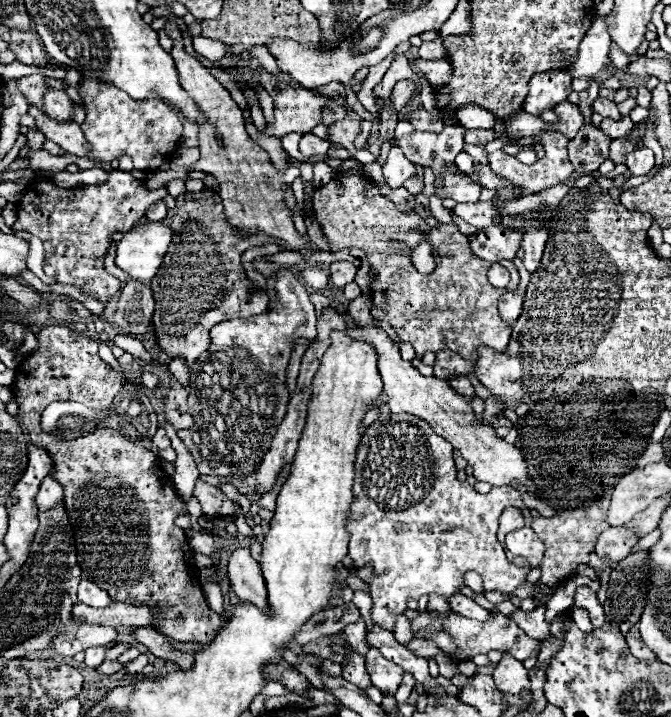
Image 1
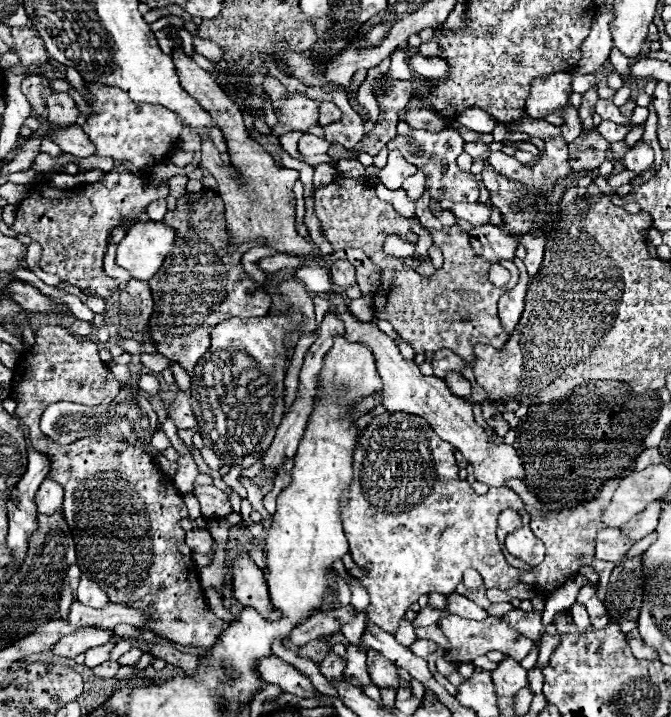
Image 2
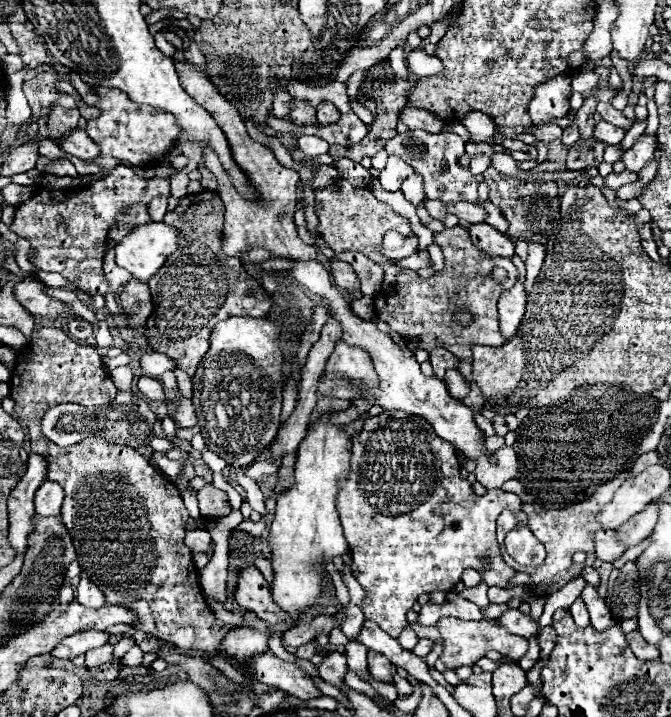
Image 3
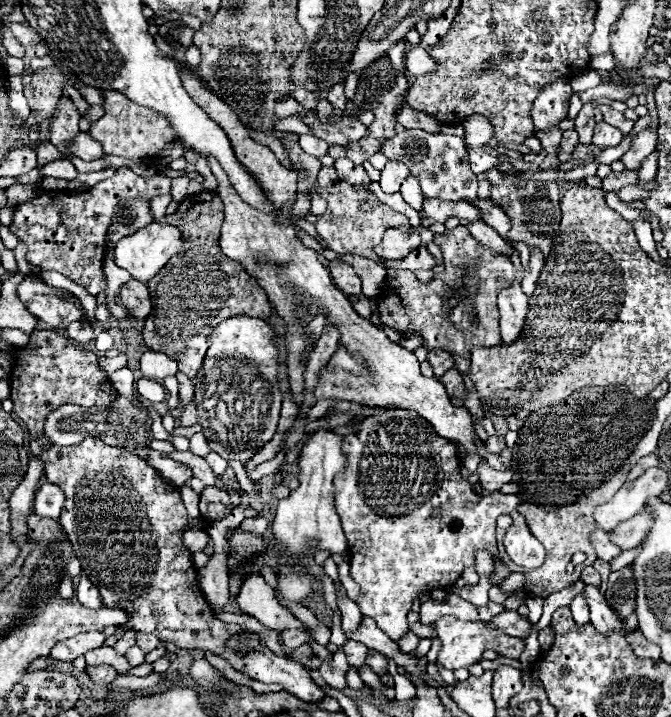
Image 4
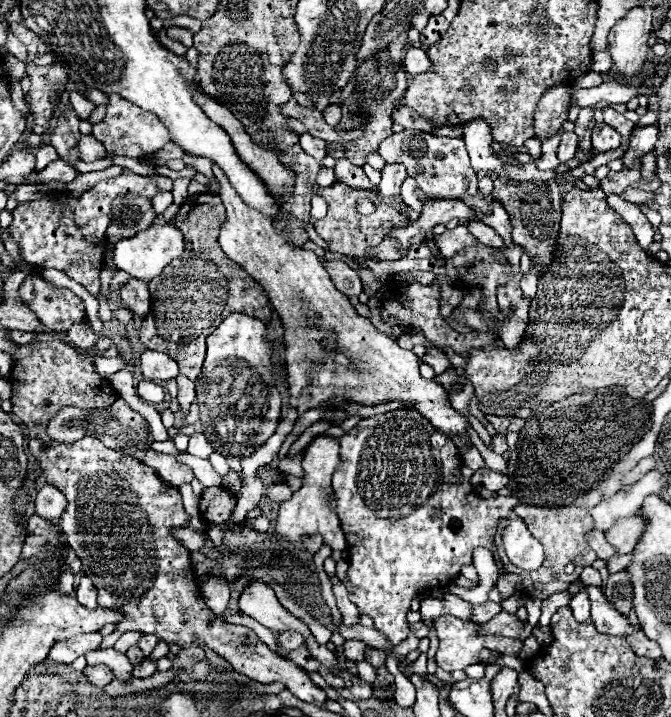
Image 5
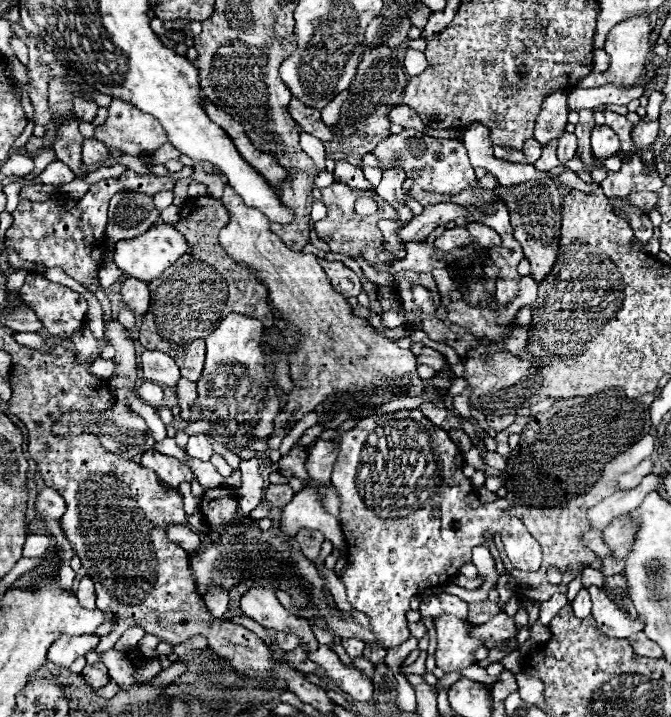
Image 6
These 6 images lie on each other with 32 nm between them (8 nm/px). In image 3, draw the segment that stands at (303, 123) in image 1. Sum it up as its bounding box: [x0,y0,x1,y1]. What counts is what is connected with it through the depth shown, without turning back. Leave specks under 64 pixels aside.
[288,100,316,126]

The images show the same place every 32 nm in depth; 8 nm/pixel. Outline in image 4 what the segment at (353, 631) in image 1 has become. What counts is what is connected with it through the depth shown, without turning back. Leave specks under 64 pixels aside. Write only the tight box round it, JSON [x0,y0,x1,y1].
[338,596,362,632]

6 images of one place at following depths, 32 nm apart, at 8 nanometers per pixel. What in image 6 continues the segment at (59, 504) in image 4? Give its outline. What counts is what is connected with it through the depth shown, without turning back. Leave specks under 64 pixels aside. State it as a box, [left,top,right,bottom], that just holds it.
[36,488,66,520]

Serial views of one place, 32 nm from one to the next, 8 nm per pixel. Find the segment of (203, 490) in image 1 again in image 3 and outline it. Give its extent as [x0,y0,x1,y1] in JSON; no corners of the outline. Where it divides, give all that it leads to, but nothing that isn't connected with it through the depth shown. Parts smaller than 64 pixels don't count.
[198,484,232,520]

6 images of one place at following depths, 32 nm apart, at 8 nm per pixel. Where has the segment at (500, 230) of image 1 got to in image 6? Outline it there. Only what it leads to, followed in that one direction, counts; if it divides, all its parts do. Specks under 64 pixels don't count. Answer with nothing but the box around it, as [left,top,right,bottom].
[466,222,500,250]

